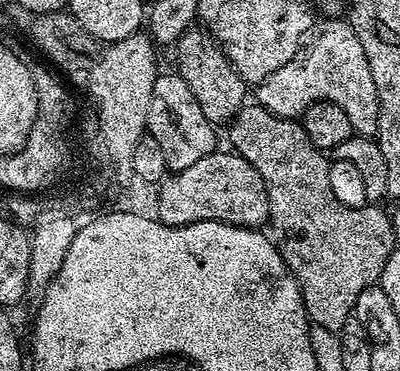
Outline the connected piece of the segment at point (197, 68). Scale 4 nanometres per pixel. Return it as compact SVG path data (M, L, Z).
M191 27L176 42L178 49L178 65L176 71L188 83L192 95L196 95L196 103L200 103L200 111L204 111L204 119L211 121L216 127L229 126L234 116L247 104L247 82L232 67L218 40L204 27Z

